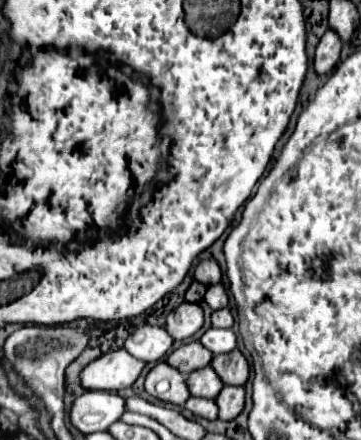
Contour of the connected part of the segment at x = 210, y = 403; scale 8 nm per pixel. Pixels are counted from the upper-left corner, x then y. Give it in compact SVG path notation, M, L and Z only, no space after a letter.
M189 397L185 401L185 409L189 409L193 415L203 417L203 419L217 419L217 405L215 405L213 399Z

